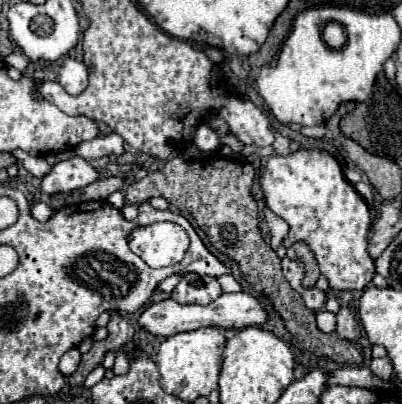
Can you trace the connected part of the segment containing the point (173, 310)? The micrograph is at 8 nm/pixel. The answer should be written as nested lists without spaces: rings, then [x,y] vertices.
[[[221,293],[219,299],[215,299],[213,303],[209,303],[207,307],[201,305],[181,305],[173,299],[165,299],[161,303],[153,303],[149,305],[141,317],[139,317],[139,325],[149,331],[155,337],[171,337],[175,333],[183,333],[183,331],[195,331],[201,327],[223,327],[223,329],[243,329],[249,325],[261,325],[267,321],[267,313],[263,311],[261,303],[249,295],[249,293]]]

